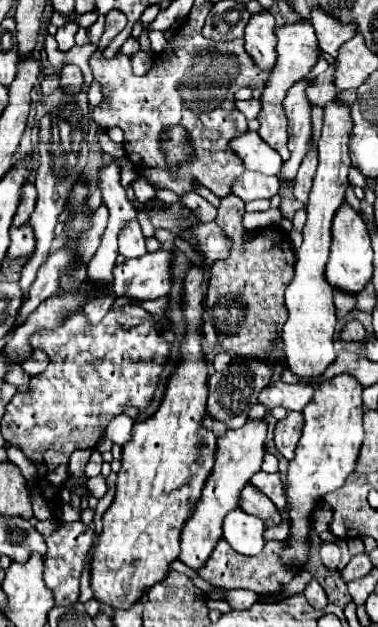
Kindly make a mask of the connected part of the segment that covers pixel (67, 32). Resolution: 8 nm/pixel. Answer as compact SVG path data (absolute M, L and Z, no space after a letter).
M70 22L70 24L62 26L62 28L58 28L58 32L56 32L58 50L66 52L66 50L70 50L70 48L74 46L74 34L76 34L76 30L78 30L78 26L76 26L74 22Z

